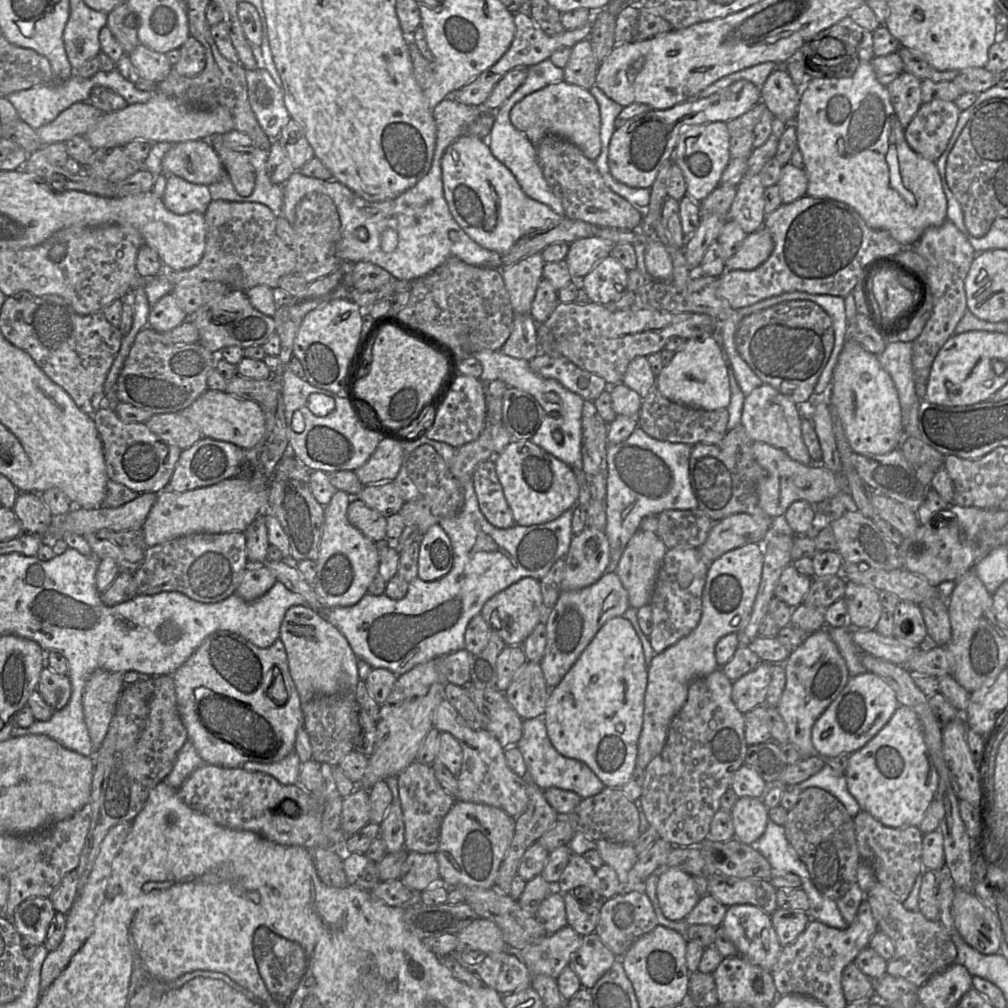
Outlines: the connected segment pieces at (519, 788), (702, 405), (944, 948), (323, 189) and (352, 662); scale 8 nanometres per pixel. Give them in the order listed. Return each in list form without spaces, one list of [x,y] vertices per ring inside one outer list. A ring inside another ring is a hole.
[[[444,698],[434,711],[433,727],[452,734],[462,748],[462,766],[457,775],[458,789],[453,796],[456,801],[493,806],[514,818],[526,810],[528,795],[525,777],[518,776],[509,768],[504,755],[505,748],[492,734],[485,729],[473,730],[468,727],[459,712]]]
[[[693,338],[675,352],[671,362],[656,377],[655,387],[667,399],[688,407],[715,411],[728,407],[731,391],[728,359],[722,346],[713,338]]]
[[[880,882],[865,893],[878,930],[884,932],[893,941],[895,953],[888,960],[886,974],[902,977],[921,987],[932,976],[956,963],[957,949],[951,936],[938,920],[929,920],[920,911],[904,908],[893,893]]]
[[[446,98],[434,107],[432,115],[435,120],[437,133],[431,168],[420,181],[395,199],[370,202],[356,195],[350,188],[337,180],[321,180],[308,177],[298,170],[294,171],[283,184],[282,216],[292,225],[296,217],[296,206],[305,195],[312,192],[327,194],[333,200],[340,218],[340,239],[335,244],[336,256],[342,261],[350,261],[352,263],[359,261],[371,262],[382,267],[399,280],[413,281],[423,277],[452,256],[458,257],[469,265],[500,269],[501,255],[480,246],[466,234],[452,216],[443,191],[442,156],[448,146],[466,133],[468,125],[480,114],[481,107],[483,106],[463,104],[452,98]],[[358,227],[367,229],[367,240],[361,241],[356,237],[356,229]]]
[[[305,605],[290,607],[282,620],[279,639],[283,642],[288,659],[290,675],[298,690],[301,707],[316,696],[337,693],[353,693],[360,680],[359,658],[347,639],[320,612]]]

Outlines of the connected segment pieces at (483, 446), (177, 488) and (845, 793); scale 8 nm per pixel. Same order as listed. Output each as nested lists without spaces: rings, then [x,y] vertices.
[[[486,413],[486,426],[484,427],[484,429],[482,430],[481,434],[479,435],[479,437],[474,440],[471,441],[469,443],[466,443],[458,448],[455,449],[455,453],[454,456],[452,457],[452,459],[450,459],[449,461],[445,461],[439,454],[438,452],[430,445],[422,445],[420,447],[418,447],[416,450],[414,450],[408,461],[407,461],[407,470],[408,470],[408,474],[411,478],[411,480],[413,481],[413,483],[415,484],[415,486],[417,487],[418,491],[419,491],[419,495],[418,498],[413,499],[411,501],[407,501],[403,504],[399,514],[403,517],[405,525],[406,526],[416,526],[420,532],[421,535],[423,535],[432,525],[434,524],[439,524],[442,520],[444,519],[448,519],[448,518],[453,518],[455,516],[457,516],[463,509],[464,504],[465,504],[465,486],[466,483],[473,478],[473,472],[475,470],[475,468],[477,467],[478,464],[480,464],[483,461],[486,460],[491,460],[494,459],[494,451],[493,451],[493,446],[492,446],[492,439],[491,439],[491,433],[490,433],[490,425],[487,423],[487,413]]]
[[[202,437],[197,443],[182,450],[168,484],[175,492],[185,492],[200,487],[211,486],[235,476],[242,458],[243,449],[228,442]]]
[[[827,764],[819,772],[799,784],[801,789],[819,787],[827,790],[842,802],[852,817],[861,810],[859,803],[847,788],[845,773],[840,773]]]

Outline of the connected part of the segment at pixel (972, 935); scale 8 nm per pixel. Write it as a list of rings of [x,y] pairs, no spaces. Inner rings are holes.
[[[955,888],[953,915],[964,941],[982,954],[1000,952],[1000,939],[993,912],[972,891]]]

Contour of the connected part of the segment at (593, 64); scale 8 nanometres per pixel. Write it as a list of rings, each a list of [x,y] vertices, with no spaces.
[[[583,39],[571,48],[571,55],[564,67],[564,81],[589,89],[595,84],[599,64],[589,39]]]

